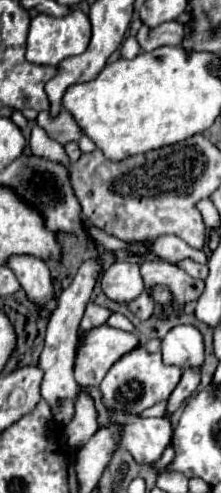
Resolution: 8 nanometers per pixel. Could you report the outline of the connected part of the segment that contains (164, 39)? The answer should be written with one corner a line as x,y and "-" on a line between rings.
169,21
157,27
143,25
137,33
137,41
143,51
153,51
165,45
179,45
183,41
183,35
185,35
185,27
181,23

